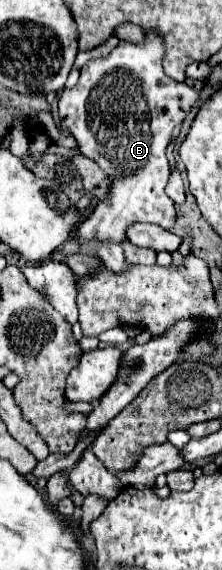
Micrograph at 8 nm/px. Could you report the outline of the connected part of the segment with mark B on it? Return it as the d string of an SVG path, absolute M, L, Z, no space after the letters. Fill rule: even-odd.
M146 31L142 43L120 41L118 47L104 59L92 59L80 69L80 79L72 89L62 89L58 99L60 123L62 129L76 137L82 155L96 161L108 177L112 177L112 189L108 201L100 201L94 213L78 227L76 237L78 245L90 241L124 241L126 229L134 223L154 223L164 229L172 229L176 221L176 209L172 199L166 195L166 183L170 177L170 165L166 159L166 147L172 135L172 129L186 119L192 105L198 101L198 91L186 83L178 83L168 77L162 69L164 59L164 41L156 31Z

